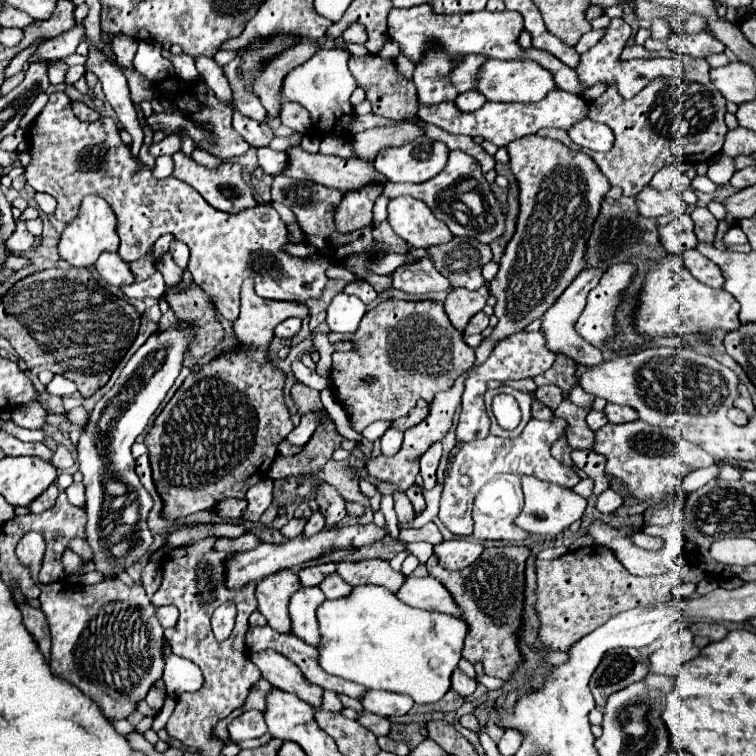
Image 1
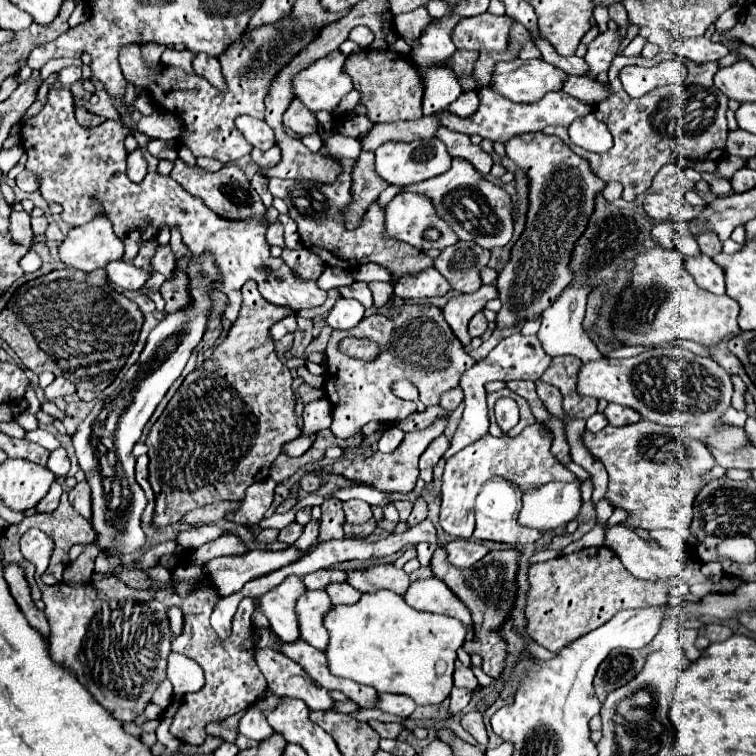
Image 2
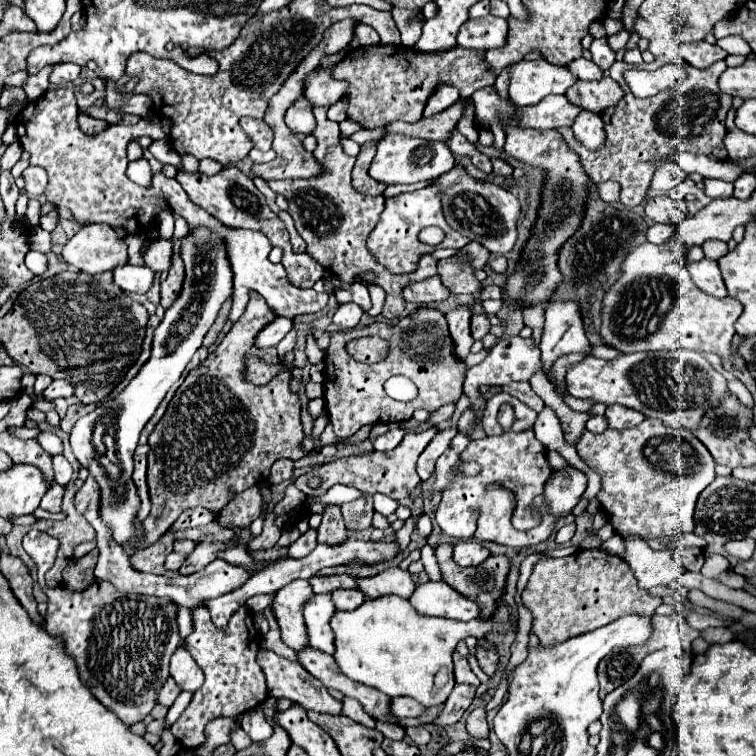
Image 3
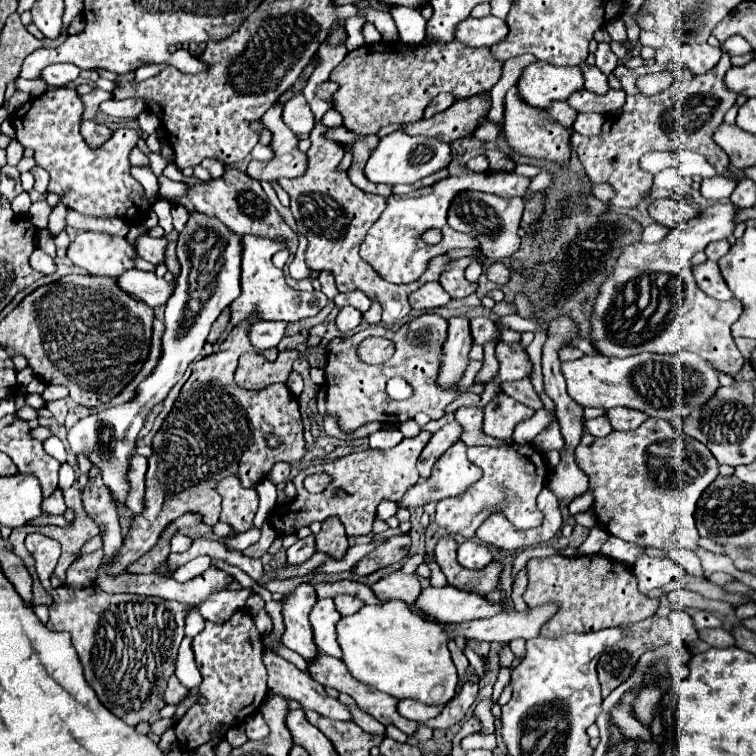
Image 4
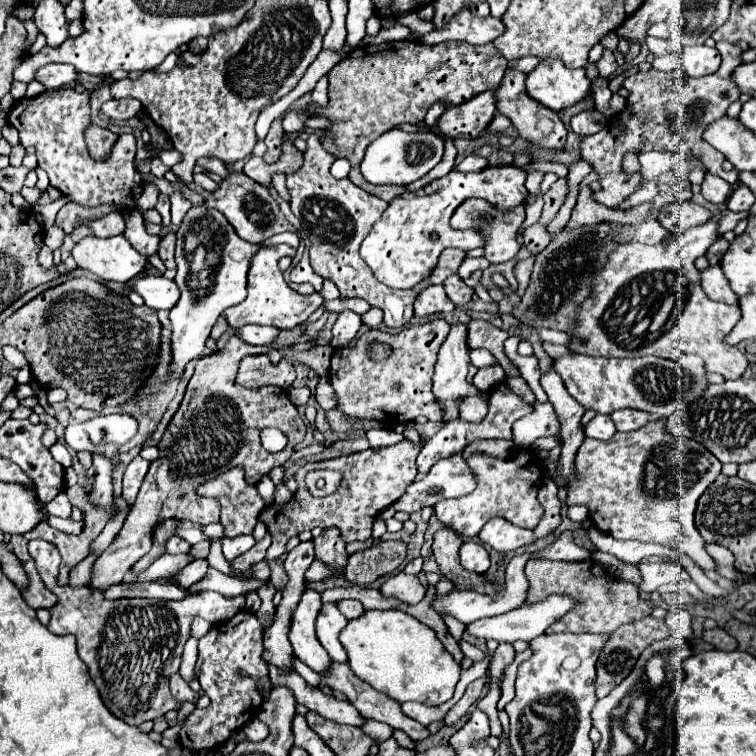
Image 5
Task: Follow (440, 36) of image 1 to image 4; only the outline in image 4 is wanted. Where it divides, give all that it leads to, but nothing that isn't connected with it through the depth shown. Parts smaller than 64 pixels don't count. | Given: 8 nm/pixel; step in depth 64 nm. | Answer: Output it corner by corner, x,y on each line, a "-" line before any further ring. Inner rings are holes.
470,16
468,20
460,22
460,28
455,32
455,39
472,48
482,48
482,46
490,48
502,42
506,34
508,34
506,22
496,16
486,16
486,18

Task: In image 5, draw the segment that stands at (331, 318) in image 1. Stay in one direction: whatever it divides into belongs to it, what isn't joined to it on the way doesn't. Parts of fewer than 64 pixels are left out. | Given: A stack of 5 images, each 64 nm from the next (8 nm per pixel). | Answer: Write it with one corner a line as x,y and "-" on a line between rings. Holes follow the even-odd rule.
352,310
340,312
338,320
336,320
334,328
332,328
332,334
334,334
332,346
342,348
342,346
354,342
356,336
358,336
360,326
362,326
362,320
360,320
360,316
356,312
352,312

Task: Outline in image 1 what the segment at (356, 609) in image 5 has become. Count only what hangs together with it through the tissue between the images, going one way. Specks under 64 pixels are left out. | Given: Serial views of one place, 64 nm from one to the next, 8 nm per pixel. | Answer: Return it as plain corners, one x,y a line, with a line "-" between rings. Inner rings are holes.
328,574
328,576
320,582
320,590
326,594
326,598
338,598
338,596
344,596
346,592
350,592
352,586
346,584
344,580
340,580
338,574

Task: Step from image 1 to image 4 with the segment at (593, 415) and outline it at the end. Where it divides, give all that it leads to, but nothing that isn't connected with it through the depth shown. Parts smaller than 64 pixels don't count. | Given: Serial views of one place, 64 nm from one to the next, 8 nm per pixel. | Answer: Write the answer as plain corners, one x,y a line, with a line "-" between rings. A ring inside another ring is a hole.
606,416
586,420
586,422
584,422
584,428
586,428
586,432
590,432
592,436
608,436
608,434
612,432
612,426
610,426
610,422
608,422

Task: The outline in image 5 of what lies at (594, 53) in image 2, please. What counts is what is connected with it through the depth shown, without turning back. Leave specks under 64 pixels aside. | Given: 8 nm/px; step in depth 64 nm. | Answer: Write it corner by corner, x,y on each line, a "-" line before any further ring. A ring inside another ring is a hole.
604,50
604,54
600,56
600,60
598,60
598,72
600,72
600,76
604,76
604,78
608,78
608,76
612,76
614,74
614,70
616,70
616,60
614,60
614,54
610,52
610,50

